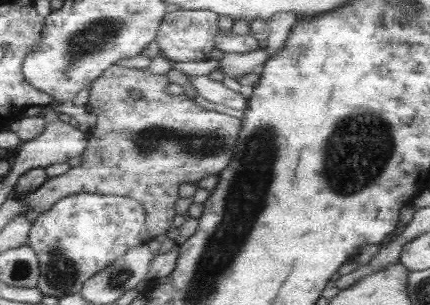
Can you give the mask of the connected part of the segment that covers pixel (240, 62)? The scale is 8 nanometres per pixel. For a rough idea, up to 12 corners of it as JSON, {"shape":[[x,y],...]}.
{"shape":[[266,49],[218,59],[223,78],[259,72]]}

